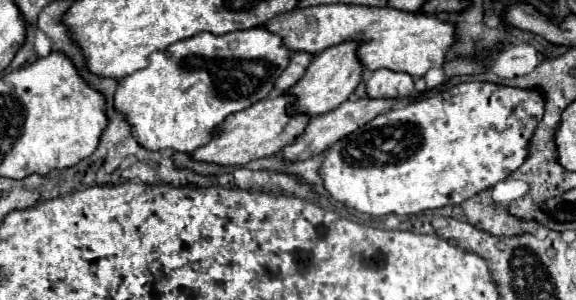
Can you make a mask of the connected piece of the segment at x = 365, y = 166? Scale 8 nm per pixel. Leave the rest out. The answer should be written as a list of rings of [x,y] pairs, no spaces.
[[[462,83],[456,85],[444,93],[438,93],[430,99],[424,101],[416,101],[416,103],[408,103],[404,107],[392,107],[392,111],[386,111],[382,115],[378,115],[376,119],[372,119],[370,123],[366,123],[364,127],[356,129],[354,133],[350,133],[348,137],[336,141],[332,147],[326,149],[326,157],[320,165],[320,175],[324,181],[324,189],[342,205],[352,207],[360,213],[368,213],[372,217],[382,217],[382,215],[416,215],[428,209],[438,209],[438,207],[446,207],[446,205],[458,205],[464,199],[470,199],[472,195],[494,187],[498,181],[504,181],[506,177],[512,175],[512,171],[516,171],[516,167],[520,167],[520,163],[524,163],[524,155],[528,155],[528,135],[532,135],[532,127],[536,127],[536,123],[540,121],[540,115],[544,115],[544,103],[540,103],[540,91],[520,91],[516,87],[504,87],[504,85],[494,85],[494,83]]]

